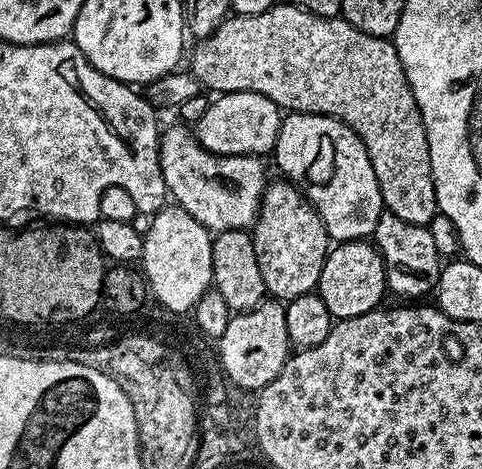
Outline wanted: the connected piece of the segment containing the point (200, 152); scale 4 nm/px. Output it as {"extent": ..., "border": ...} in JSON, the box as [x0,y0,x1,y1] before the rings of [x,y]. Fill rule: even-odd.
{"extent":[161,125,267,232],"border":[[[166,125],[161,135],[161,171],[168,197],[210,232],[252,227],[267,185],[264,161],[251,154],[213,154],[198,144],[188,125],[176,125]]]}

